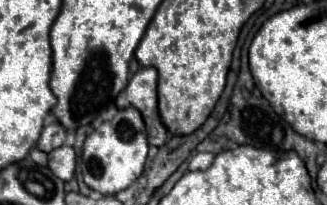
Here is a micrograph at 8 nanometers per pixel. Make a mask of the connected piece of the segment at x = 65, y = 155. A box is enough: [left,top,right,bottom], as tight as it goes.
[48,147,76,181]

